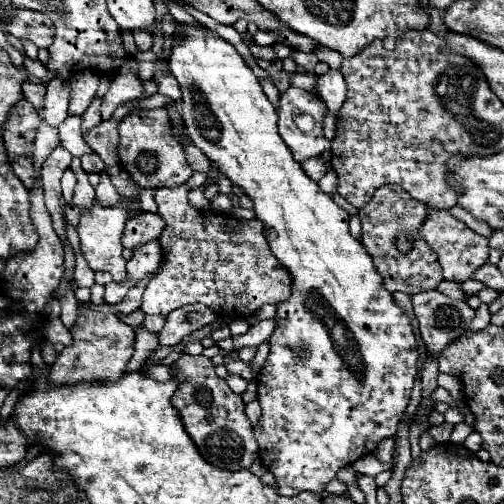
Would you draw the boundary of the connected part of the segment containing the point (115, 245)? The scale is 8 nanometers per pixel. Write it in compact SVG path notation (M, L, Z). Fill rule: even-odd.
M125 199L123 205L107 207L107 209L95 201L93 209L81 215L81 223L77 227L77 233L81 239L81 251L83 251L83 257L87 259L89 267L93 271L109 271L113 275L115 283L127 281L127 269L125 269L127 261L121 255L121 251L123 251L121 235L123 235L127 217L129 217L129 199Z

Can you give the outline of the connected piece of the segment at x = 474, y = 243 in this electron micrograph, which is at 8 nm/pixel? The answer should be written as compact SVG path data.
M435 209L429 213L427 221L423 223L423 239L435 249L435 253L439 255L439 263L443 267L443 277L447 281L457 281L463 283L467 279L471 279L471 275L487 261L487 237L479 237L477 233L471 233L467 229L467 225L463 225L459 219L455 219L453 215L449 215L445 209Z

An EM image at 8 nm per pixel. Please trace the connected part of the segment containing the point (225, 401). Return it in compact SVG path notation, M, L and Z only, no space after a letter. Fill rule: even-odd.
M183 355L175 365L171 365L171 369L175 379L181 381L179 389L171 397L171 405L179 411L185 431L193 439L203 459L227 471L249 469L251 463L259 457L259 447L253 437L253 425L243 411L245 403L241 397L227 387L225 379L215 375L211 359Z

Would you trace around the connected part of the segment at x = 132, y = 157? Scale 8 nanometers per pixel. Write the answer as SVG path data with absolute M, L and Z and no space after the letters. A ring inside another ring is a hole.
M161 107L161 109L137 109L135 113L129 113L127 117L123 117L123 121L119 123L117 131L119 131L117 155L119 155L121 167L143 189L183 185L193 175L193 169L189 167L189 163L185 159L183 147L169 135L169 113L167 113L165 107ZM141 153L155 155L155 159L157 159L157 171L155 171L155 175L143 175L143 173L139 173L139 169L137 169L135 163L137 163L137 157Z

